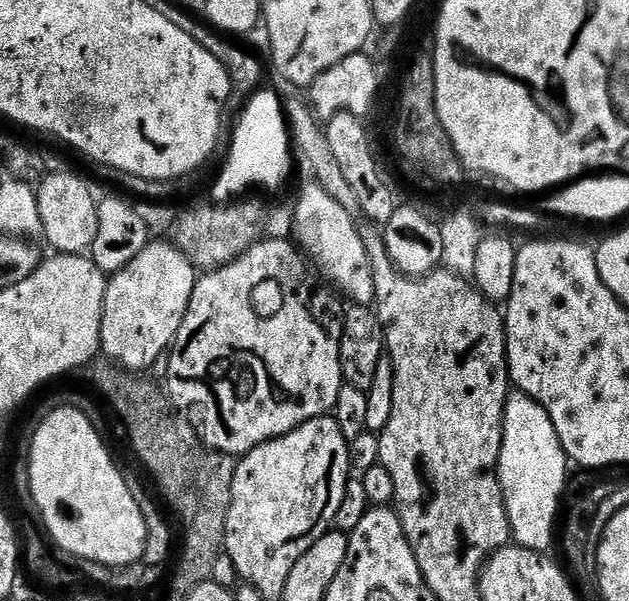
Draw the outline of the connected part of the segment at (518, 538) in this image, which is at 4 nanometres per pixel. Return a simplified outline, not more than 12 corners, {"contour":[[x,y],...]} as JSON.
{"contour":[[505,402],[497,478],[511,538],[555,542],[565,449],[541,403]]}

